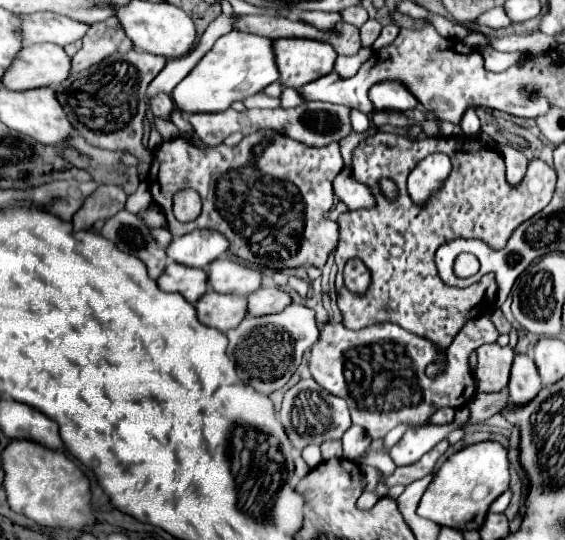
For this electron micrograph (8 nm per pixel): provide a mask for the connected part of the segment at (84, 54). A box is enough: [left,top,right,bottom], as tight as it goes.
[72,17,134,73]

